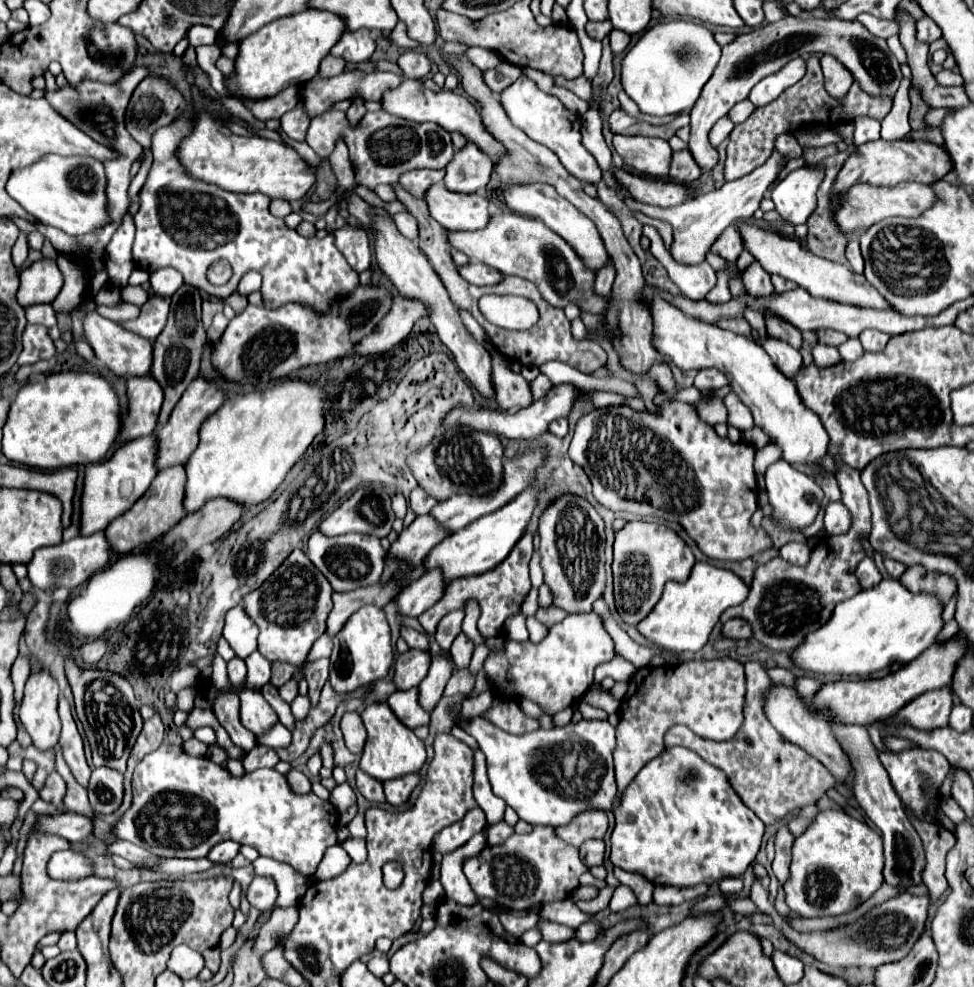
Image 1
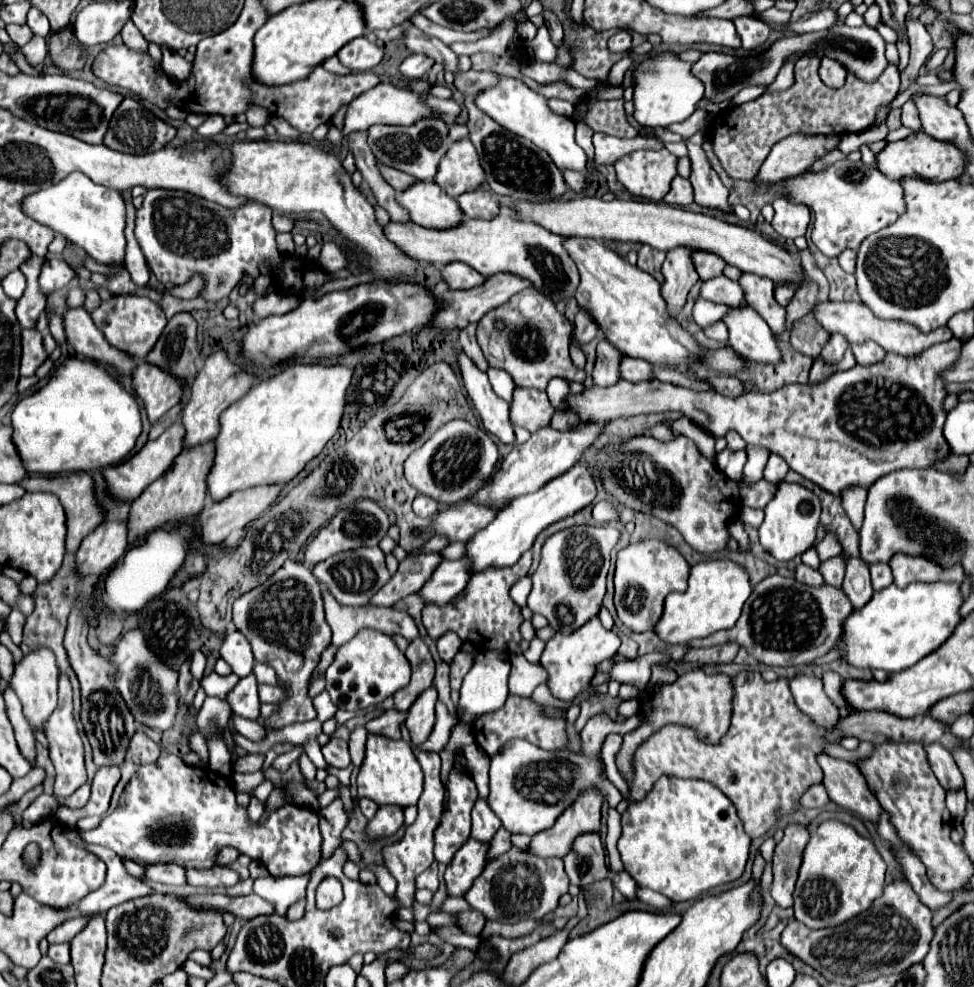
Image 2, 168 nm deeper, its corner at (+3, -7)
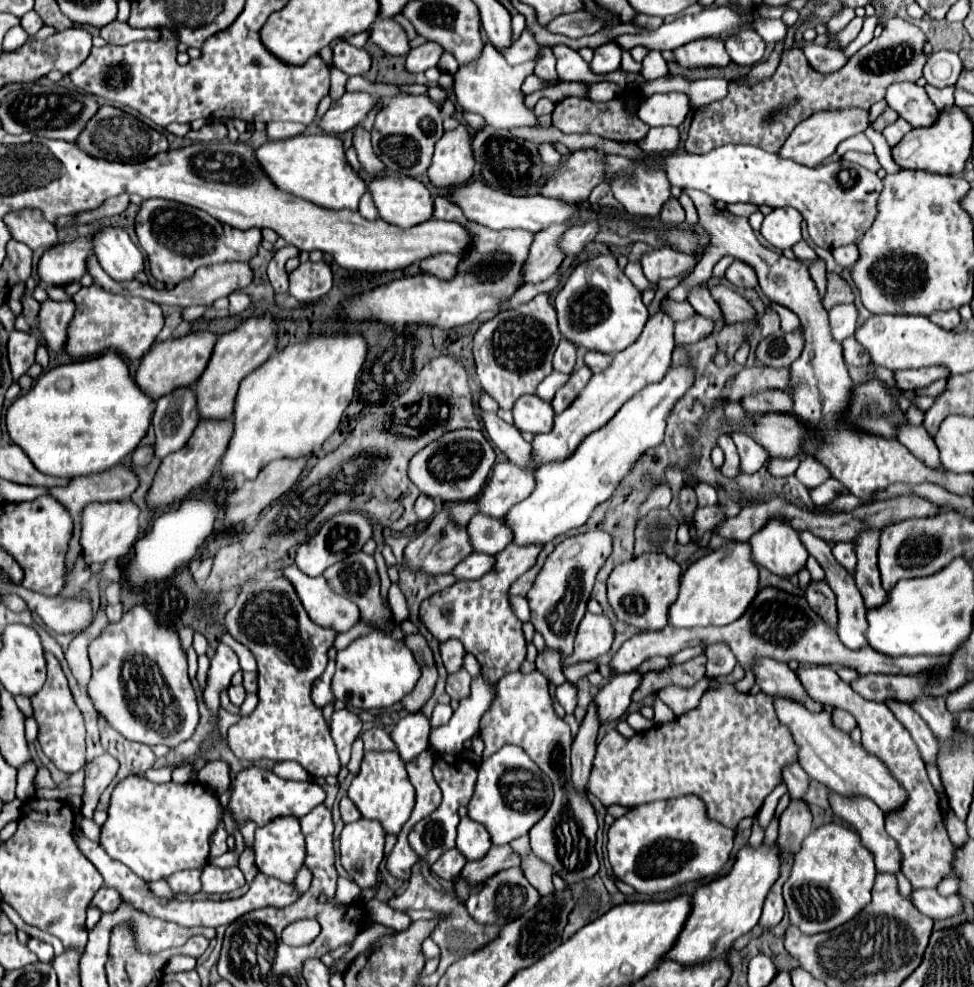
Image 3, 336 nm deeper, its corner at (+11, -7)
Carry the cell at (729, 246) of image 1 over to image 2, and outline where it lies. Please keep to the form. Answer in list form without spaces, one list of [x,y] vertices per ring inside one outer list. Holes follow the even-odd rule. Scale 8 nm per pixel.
[[[694,252],[692,262],[694,262],[694,268],[702,280],[710,280],[714,276],[720,276],[726,266],[724,260],[720,260],[718,256],[712,256],[708,252]]]

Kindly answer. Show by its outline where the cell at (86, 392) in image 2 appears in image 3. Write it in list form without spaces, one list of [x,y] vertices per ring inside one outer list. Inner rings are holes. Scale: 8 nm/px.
[[[96,356],[84,362],[62,364],[44,372],[30,392],[16,398],[16,402],[6,412],[6,428],[14,444],[18,444],[32,464],[48,476],[74,478],[84,474],[104,472],[116,466],[126,454],[130,454],[140,440],[146,436],[150,424],[150,398],[134,384],[134,378],[128,372],[128,366],[120,356]],[[58,380],[70,380],[70,390],[62,392],[56,388]]]

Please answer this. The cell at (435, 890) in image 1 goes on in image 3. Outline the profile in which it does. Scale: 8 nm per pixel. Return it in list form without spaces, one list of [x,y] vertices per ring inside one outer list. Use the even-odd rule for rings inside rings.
[[[452,848],[452,850],[444,852],[444,854],[438,858],[438,862],[432,864],[432,870],[436,872],[436,876],[454,882],[454,880],[460,876],[464,864],[466,864],[466,858],[458,852],[458,848]]]

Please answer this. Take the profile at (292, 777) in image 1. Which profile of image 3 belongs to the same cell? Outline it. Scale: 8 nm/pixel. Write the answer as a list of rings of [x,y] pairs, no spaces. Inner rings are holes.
[[[245,847],[245,850],[240,855],[238,866],[243,872],[247,884],[250,884],[259,872],[254,862],[254,852],[248,847]]]

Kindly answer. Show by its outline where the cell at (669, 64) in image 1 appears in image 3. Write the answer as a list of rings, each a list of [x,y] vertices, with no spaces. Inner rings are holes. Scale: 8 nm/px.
[[[682,92],[652,94],[640,106],[636,116],[648,126],[680,126],[690,112],[688,96]]]

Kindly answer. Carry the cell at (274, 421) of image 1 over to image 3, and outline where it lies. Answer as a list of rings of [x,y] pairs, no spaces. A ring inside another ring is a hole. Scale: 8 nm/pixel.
[[[360,334],[316,336],[304,344],[286,346],[244,378],[234,402],[234,434],[218,462],[222,480],[236,474],[254,478],[272,460],[298,460],[314,446],[320,448],[338,428],[342,412],[352,400],[364,358],[366,342]]]

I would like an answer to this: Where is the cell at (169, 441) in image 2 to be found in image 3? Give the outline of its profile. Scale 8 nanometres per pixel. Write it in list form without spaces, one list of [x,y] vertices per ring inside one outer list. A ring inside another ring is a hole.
[[[180,388],[162,396],[156,402],[152,424],[158,424],[154,458],[162,460],[168,454],[180,450],[198,426],[196,398],[192,396],[192,388]]]

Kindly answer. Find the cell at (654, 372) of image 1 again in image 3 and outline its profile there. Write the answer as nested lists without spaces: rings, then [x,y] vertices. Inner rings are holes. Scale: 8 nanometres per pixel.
[[[588,352],[584,360],[586,360],[586,366],[592,372],[602,372],[612,364],[612,356],[610,354],[602,354],[602,352]]]

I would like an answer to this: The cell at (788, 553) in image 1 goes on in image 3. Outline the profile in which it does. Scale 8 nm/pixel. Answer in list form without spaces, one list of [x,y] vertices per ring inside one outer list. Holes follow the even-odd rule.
[[[812,580],[806,588],[804,588],[804,596],[808,600],[808,604],[812,604],[812,608],[816,608],[816,612],[820,612],[820,616],[836,630],[836,596],[832,592],[832,588],[828,586],[826,580]]]

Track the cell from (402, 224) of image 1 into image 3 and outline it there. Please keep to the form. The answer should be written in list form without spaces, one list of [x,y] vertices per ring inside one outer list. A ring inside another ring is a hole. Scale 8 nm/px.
[[[368,190],[360,199],[358,211],[364,218],[368,220],[378,218],[377,209],[374,205],[371,193]]]

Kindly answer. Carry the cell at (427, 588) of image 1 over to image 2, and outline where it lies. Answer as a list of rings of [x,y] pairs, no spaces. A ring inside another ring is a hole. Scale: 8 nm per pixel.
[[[468,558],[450,562],[444,560],[432,578],[420,590],[420,596],[428,604],[448,604],[456,594],[460,594],[472,576],[472,562]]]

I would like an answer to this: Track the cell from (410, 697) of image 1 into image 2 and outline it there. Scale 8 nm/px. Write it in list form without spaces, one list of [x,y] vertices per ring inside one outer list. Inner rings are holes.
[[[388,710],[382,716],[370,720],[366,724],[368,734],[378,734],[378,736],[386,736],[392,740],[400,740],[400,724],[404,722],[404,714],[398,710]]]

